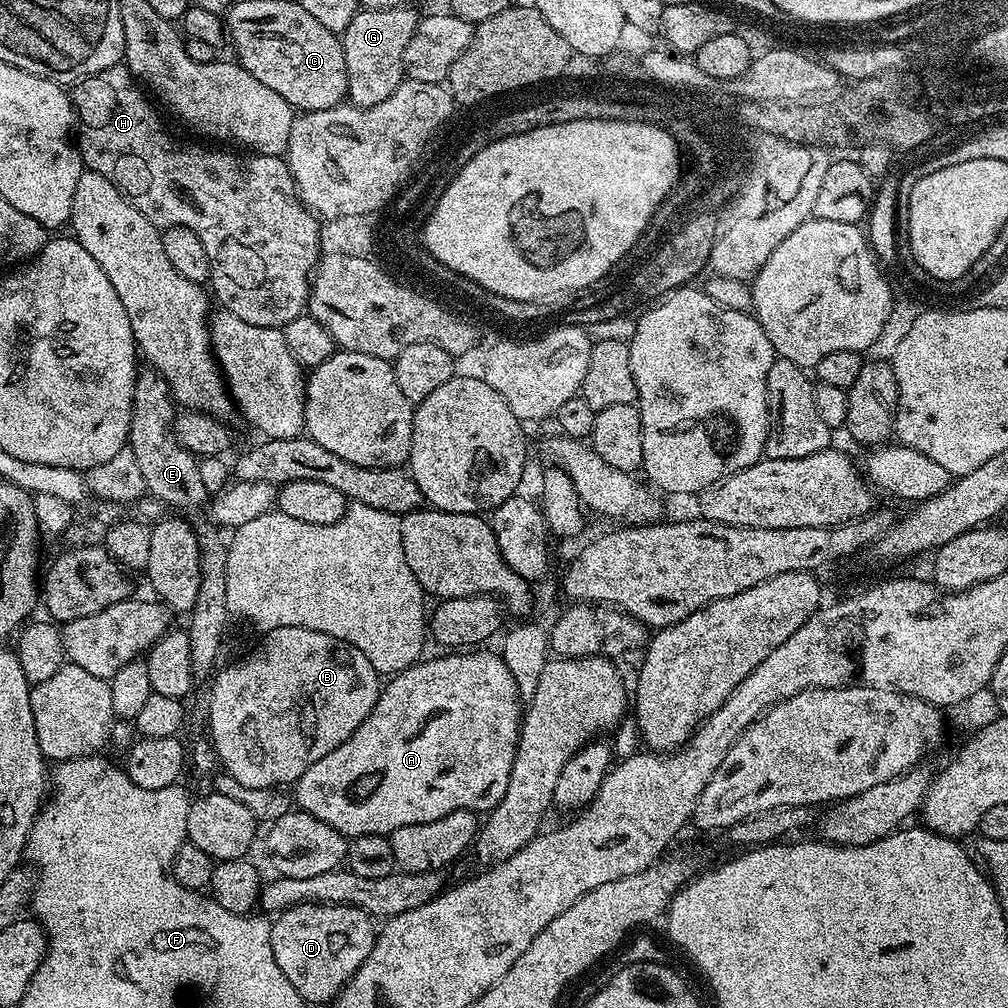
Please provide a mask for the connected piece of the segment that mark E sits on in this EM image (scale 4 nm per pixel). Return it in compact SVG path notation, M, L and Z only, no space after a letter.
M148 366L136 373L132 421L128 431L127 447L132 448L138 467L145 479L147 495L159 500L165 509L177 508L177 513L196 512L209 503L210 493L202 486L200 460L187 452L172 433L172 419L176 417L177 405L172 399L168 383L155 368Z

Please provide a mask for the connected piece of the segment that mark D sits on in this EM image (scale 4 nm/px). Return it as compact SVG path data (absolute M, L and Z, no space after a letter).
M299 904L271 921L270 950L274 950L274 962L278 962L290 986L298 990L305 1002L327 1005L335 1000L376 945L378 928L372 924L373 917L347 904Z

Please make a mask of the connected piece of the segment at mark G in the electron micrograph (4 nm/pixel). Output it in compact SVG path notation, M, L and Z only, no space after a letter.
M411 6L391 8L390 10L360 10L353 21L342 33L344 57L346 58L346 82L348 83L347 99L358 108L378 106L378 102L386 102L394 90L405 79L404 55L410 38L414 38L414 30L420 25L421 13L416 13Z

